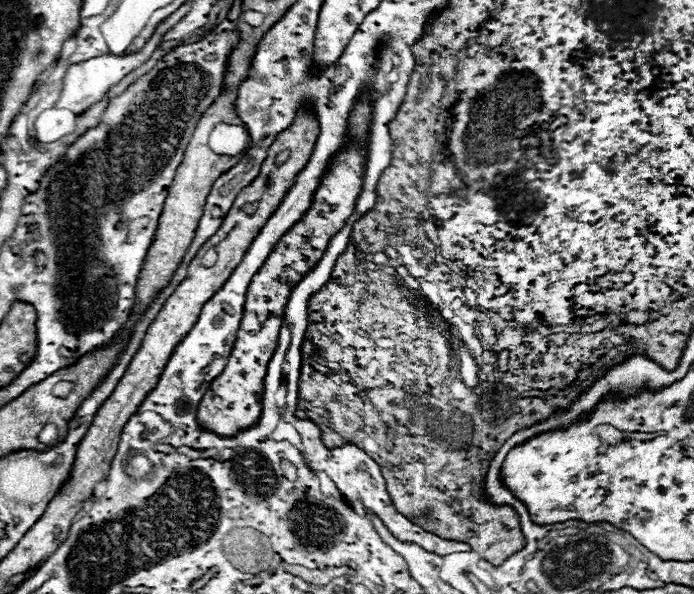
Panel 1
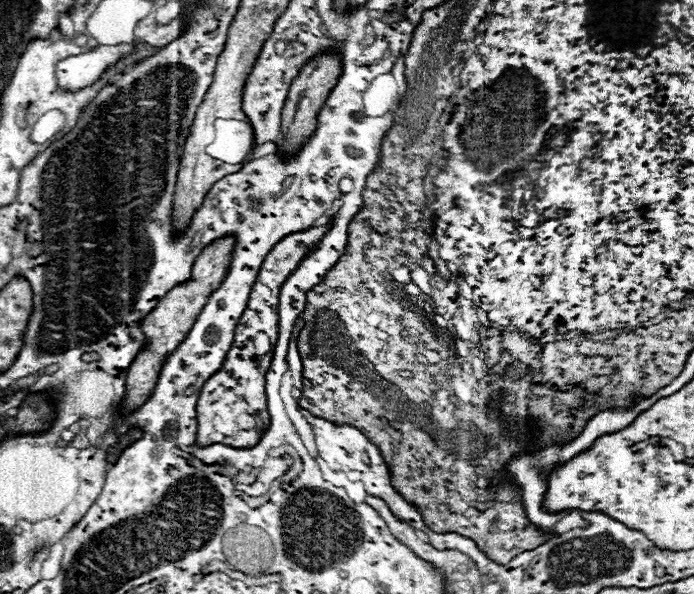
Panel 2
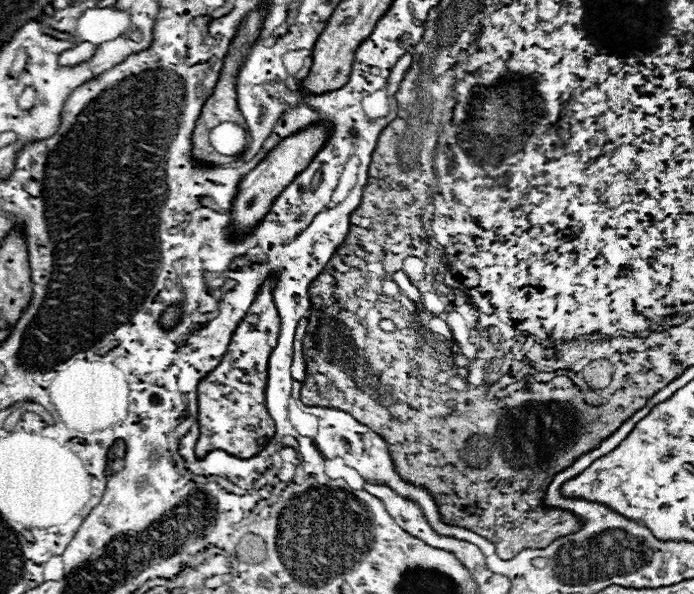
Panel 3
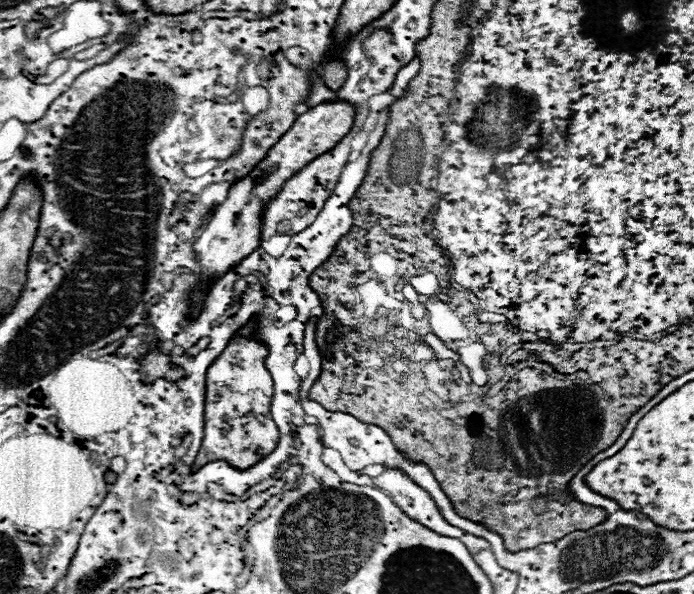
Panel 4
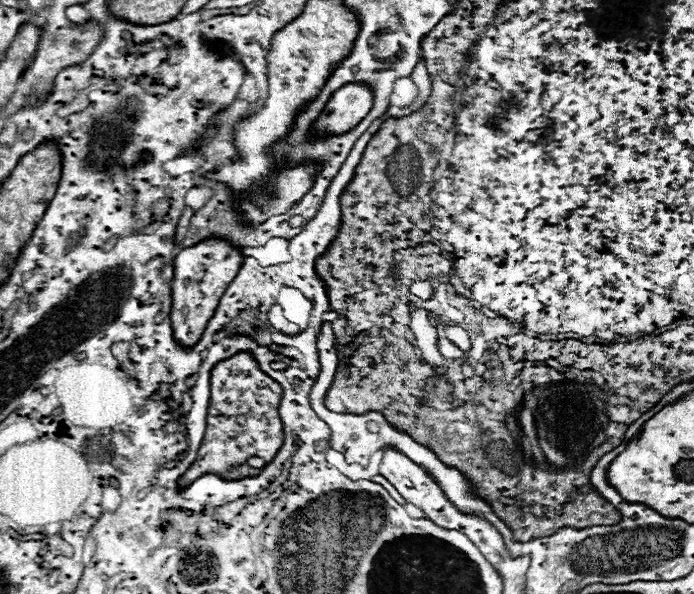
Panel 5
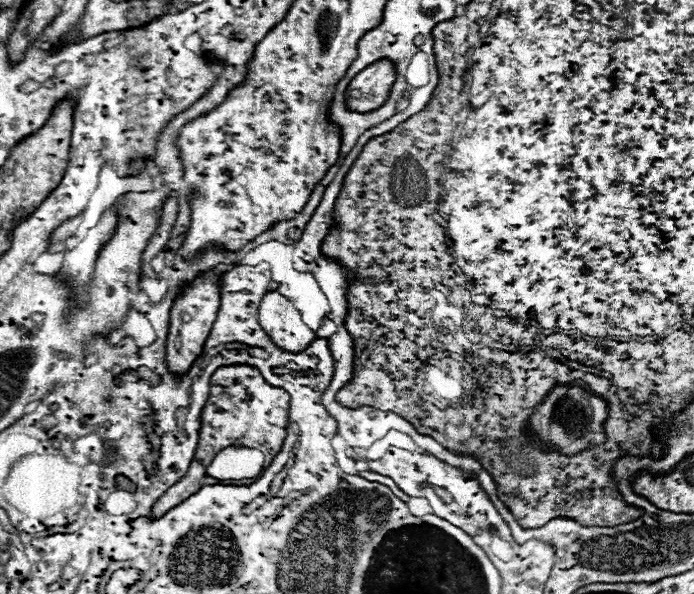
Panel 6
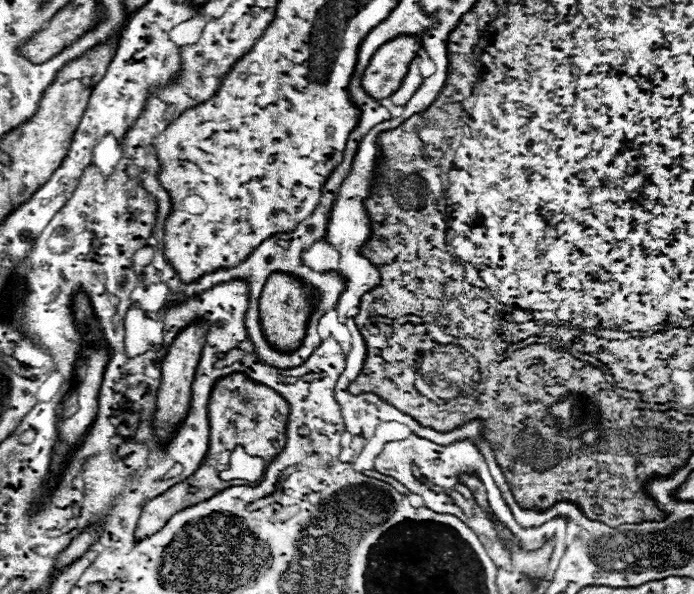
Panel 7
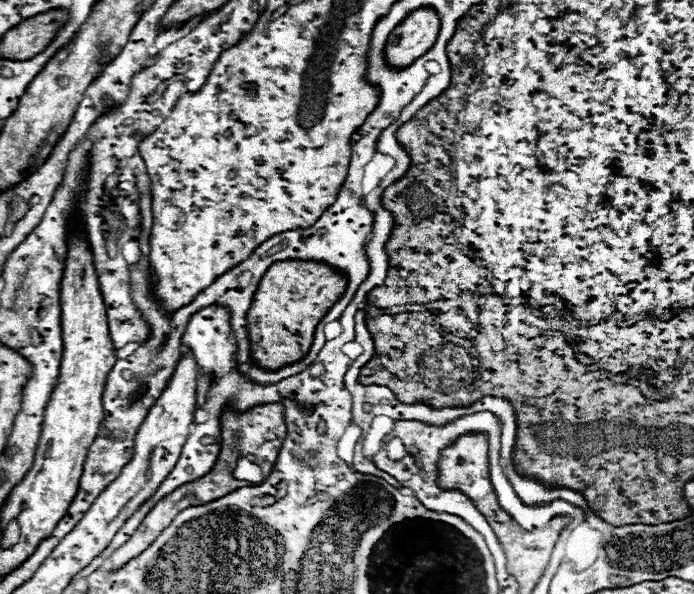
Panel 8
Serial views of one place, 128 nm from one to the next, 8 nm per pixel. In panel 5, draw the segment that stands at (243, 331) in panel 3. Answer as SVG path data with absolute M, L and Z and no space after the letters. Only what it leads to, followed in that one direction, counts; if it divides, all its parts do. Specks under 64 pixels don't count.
M238 352L218 362L210 372L210 392L206 434L196 462L178 480L180 486L188 486L208 472L216 472L226 478L252 476L252 472L244 472L246 466L242 464L252 456L260 456L270 462L284 440L284 428L278 416L282 388L260 370L256 358L250 352Z

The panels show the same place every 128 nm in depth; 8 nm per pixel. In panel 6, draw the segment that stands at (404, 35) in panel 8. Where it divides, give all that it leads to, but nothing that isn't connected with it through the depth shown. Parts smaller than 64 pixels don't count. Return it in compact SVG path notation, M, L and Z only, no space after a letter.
M380 60L364 68L364 72L356 74L346 88L346 108L360 114L380 108L380 104L388 98L394 80L394 64L388 60Z

